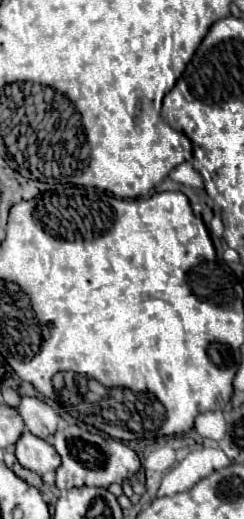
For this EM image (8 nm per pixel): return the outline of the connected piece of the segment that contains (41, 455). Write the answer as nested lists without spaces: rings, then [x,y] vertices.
[[[24,430],[16,442],[16,458],[24,468],[30,468],[40,476],[60,466],[60,456],[56,454],[54,446],[34,436],[30,430]]]

